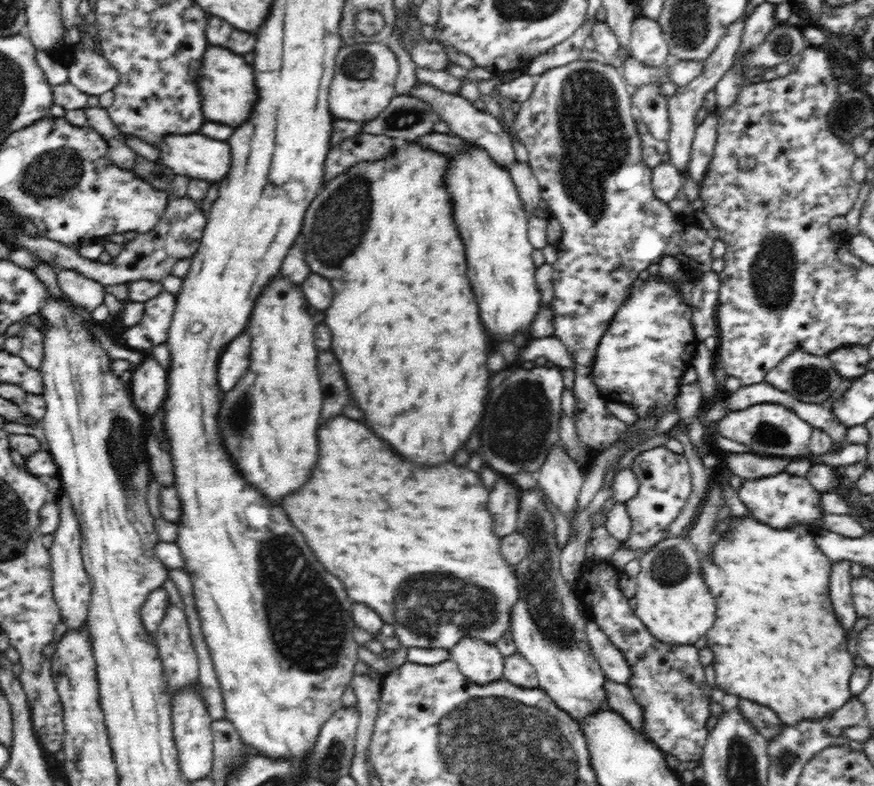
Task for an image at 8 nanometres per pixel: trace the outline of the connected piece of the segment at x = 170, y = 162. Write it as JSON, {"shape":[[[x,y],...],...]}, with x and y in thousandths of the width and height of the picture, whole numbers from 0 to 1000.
{"shape":[[[231,170],[192,172],[185,182],[178,183],[182,204],[200,221],[213,223],[217,228],[233,228],[240,234],[251,233],[263,216],[263,188],[259,181],[236,176]]]}

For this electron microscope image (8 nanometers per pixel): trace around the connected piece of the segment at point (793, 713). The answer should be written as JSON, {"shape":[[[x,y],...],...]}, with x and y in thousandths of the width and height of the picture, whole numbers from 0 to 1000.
{"shape":[[[841,658],[836,662],[836,674],[827,677],[826,681],[817,681],[817,697],[815,697],[815,715],[808,712],[803,715],[803,728],[805,728],[805,738],[810,743],[810,748],[815,748],[815,758],[819,758],[819,768],[828,768],[828,771],[819,771],[819,791],[817,796],[810,802],[808,807],[809,822],[816,827],[816,849],[819,858],[819,870],[831,883],[839,883],[847,888],[856,888],[860,893],[874,896],[891,911],[897,922],[907,922],[919,917],[944,916],[945,911],[951,910],[957,901],[963,899],[977,883],[973,883],[970,878],[970,865],[977,855],[977,842],[968,827],[968,807],[961,799],[950,761],[947,761],[947,746],[953,715],[950,714],[942,704],[934,688],[931,688],[931,676],[927,668],[905,667],[902,672],[883,672],[863,658]]]}

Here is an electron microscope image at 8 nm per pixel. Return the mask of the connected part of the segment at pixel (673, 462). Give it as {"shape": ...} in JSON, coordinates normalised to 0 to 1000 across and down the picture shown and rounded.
{"shape":[[[762,569],[746,570],[732,578],[723,589],[723,598],[732,620],[730,628],[715,639],[719,655],[723,659],[723,674],[711,695],[736,702],[762,684],[764,669],[780,651],[792,626],[792,606],[783,578],[768,575]]]}

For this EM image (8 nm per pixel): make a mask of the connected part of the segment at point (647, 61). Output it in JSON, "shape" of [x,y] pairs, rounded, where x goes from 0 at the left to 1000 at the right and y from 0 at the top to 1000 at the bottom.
{"shape":[[[729,18],[723,28],[721,59],[722,71],[743,85],[760,84],[762,71],[767,71],[755,32],[735,18]]]}

